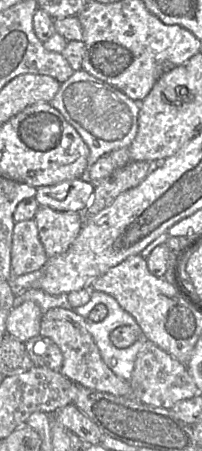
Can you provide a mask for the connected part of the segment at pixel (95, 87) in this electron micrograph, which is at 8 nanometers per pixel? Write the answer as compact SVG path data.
M84 70L74 71L69 79L61 83L50 104L76 129L88 146L88 168L102 156L129 148L137 135L139 103Z

